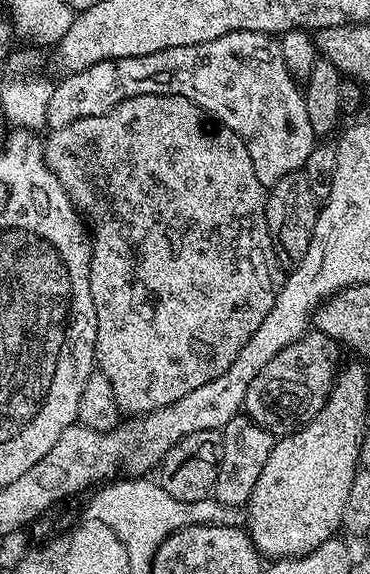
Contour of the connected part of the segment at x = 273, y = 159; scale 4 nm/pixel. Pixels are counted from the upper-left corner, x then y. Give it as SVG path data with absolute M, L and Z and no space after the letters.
M244 30L229 32L205 44L165 48L161 52L153 52L140 58L101 60L81 72L68 74L60 79L60 82L54 83L51 91L47 109L48 131L65 128L65 124L73 124L73 120L85 120L85 116L101 116L101 112L109 112L109 108L133 96L146 94L185 96L185 100L201 107L204 114L214 118L225 128L237 132L237 136L241 136L249 152L249 160L253 160L253 172L257 172L257 180L261 180L265 188L277 184L277 180L281 180L283 176L300 173L303 165L309 160L309 152L313 152L317 144L313 124L309 124L309 112L305 108L300 83L292 77L289 68L285 68L285 56L281 56L279 43L269 34Z

